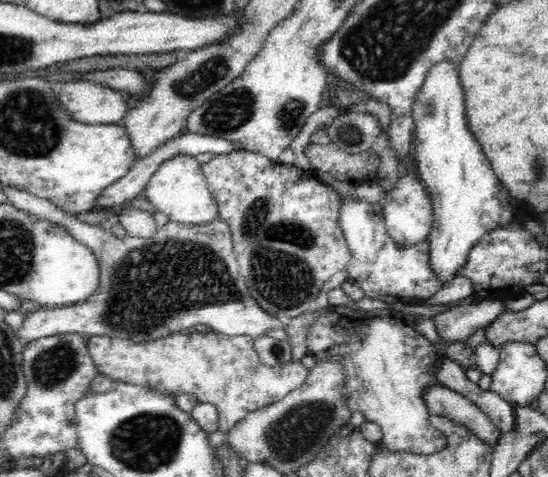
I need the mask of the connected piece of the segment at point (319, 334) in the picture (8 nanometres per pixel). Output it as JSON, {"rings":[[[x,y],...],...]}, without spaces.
{"rings":[[[331,306],[326,313],[318,312],[315,320],[306,328],[303,338],[306,354],[314,357],[318,364],[332,360],[336,365],[342,365],[344,373],[343,398],[351,404],[351,410],[360,411],[366,422],[376,422],[382,430],[380,444],[386,449],[397,449],[398,452],[418,453],[422,456],[440,452],[448,443],[437,428],[429,423],[430,411],[425,404],[424,392],[430,387],[438,386],[437,372],[442,362],[436,344],[418,334],[413,328],[416,320],[424,316],[404,314],[395,310],[363,312],[350,310],[345,306]]]}

